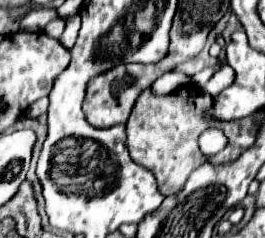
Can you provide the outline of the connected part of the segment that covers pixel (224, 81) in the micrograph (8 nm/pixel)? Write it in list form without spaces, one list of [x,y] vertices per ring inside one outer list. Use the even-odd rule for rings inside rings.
[[[226,64],[226,66],[222,66],[222,68],[208,80],[206,86],[202,86],[202,92],[208,94],[208,96],[216,96],[216,94],[220,94],[224,88],[228,88],[232,82],[234,82],[234,70]]]

